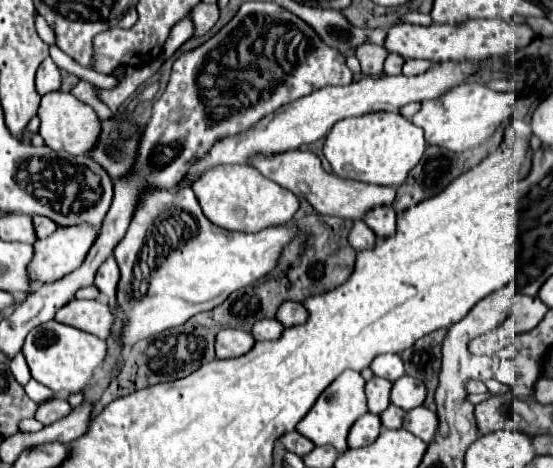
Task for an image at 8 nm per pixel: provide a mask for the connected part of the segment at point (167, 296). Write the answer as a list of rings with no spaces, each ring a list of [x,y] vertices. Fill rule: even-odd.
[[[183,188],[181,192],[171,192],[171,190],[159,190],[153,194],[147,192],[145,204],[137,208],[125,238],[115,246],[113,252],[121,268],[117,300],[125,312],[125,322],[127,322],[127,330],[123,332],[123,346],[133,346],[137,340],[155,336],[167,328],[175,328],[187,322],[191,316],[213,310],[215,306],[223,304],[231,292],[247,288],[249,284],[257,284],[261,278],[269,276],[275,270],[281,252],[285,250],[285,244],[293,242],[293,238],[297,238],[297,232],[299,228],[293,222],[281,226],[269,226],[259,230],[257,234],[229,232],[225,228],[213,226],[205,218],[191,188]]]

